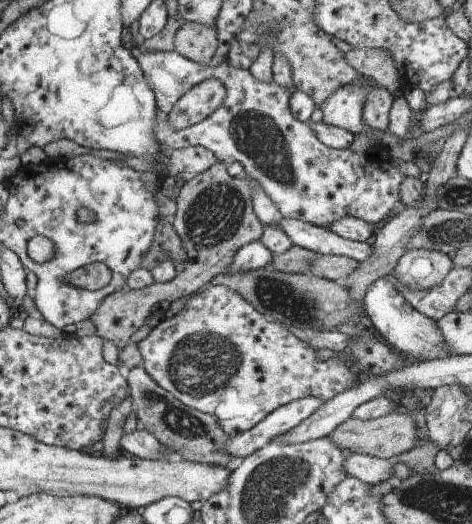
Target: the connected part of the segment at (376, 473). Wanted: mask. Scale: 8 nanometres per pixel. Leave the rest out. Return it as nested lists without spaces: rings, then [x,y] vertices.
[[[345,452],[344,471],[368,485],[387,481],[394,475],[394,460],[368,454]]]

